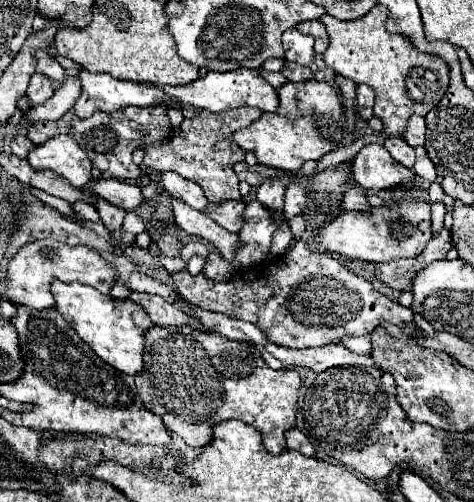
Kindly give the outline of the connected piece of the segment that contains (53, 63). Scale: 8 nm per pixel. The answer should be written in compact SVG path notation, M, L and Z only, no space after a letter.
M36 49L36 61L38 61L38 65L36 65L36 71L38 73L42 73L44 77L48 77L50 81L62 81L62 77L64 77L64 71L62 71L62 67L58 65L58 61L54 59L54 57L50 57L44 49Z

